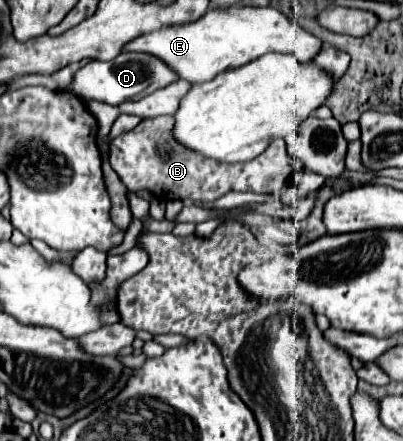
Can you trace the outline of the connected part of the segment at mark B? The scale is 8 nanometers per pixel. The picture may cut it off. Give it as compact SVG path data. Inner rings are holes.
M173 117L143 119L133 131L119 135L109 143L109 161L113 171L121 177L129 191L147 189L155 199L191 199L191 201L215 201L229 191L253 191L269 193L271 181L289 167L289 151L283 139L275 139L259 157L245 163L219 163L207 159L197 151L183 147L173 139Z

